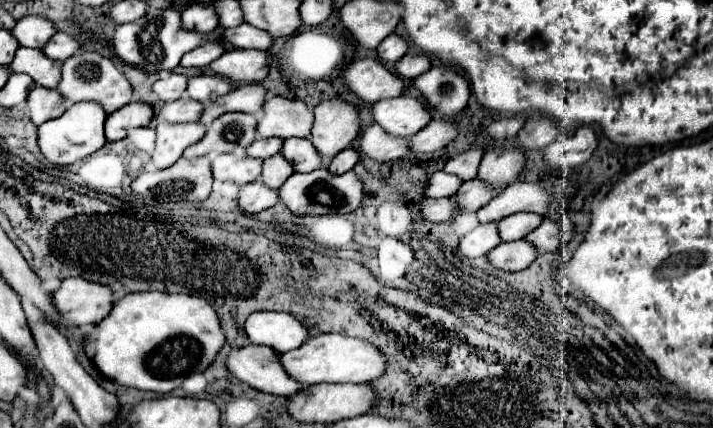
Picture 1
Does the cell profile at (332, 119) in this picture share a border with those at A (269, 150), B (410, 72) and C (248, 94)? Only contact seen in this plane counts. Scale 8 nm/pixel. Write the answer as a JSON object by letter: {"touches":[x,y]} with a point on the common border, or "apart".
{"A":"apart","B":"apart","C":"apart"}

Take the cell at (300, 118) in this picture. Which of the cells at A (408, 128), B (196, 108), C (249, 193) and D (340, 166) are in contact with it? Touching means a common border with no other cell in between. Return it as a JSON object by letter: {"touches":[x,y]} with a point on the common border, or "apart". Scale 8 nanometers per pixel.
{"A":"apart","B":"apart","C":"apart","D":"apart"}

